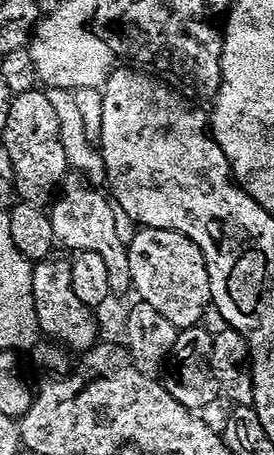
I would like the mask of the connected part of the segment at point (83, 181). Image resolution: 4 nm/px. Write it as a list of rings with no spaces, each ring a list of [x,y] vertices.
[[[78,173],[68,174],[58,188],[49,214],[53,221],[53,233],[56,244],[68,247],[68,252],[88,251],[97,253],[103,260],[109,272],[109,289],[113,293],[132,290],[131,274],[129,273],[129,257],[127,243],[119,236],[119,223],[115,220],[116,208],[106,194],[90,180]]]

